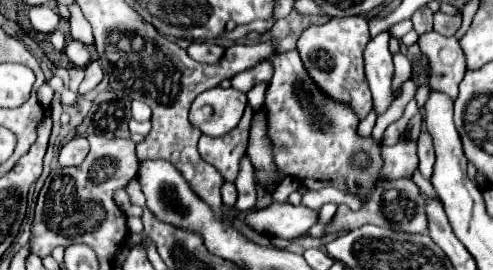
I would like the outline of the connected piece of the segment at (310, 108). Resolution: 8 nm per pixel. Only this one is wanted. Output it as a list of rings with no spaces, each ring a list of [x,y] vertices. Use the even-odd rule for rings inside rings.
[[[300,57],[272,61],[272,67],[274,75],[266,89],[266,135],[272,145],[272,159],[276,167],[286,175],[296,177],[306,189],[316,191],[330,185],[344,193],[356,195],[362,201],[358,211],[352,211],[348,205],[338,205],[336,215],[326,227],[326,235],[358,229],[366,223],[392,231],[426,233],[426,201],[420,195],[418,185],[410,177],[380,179],[384,165],[380,143],[372,137],[358,135],[356,127],[360,119],[352,107],[328,97],[308,75]],[[356,149],[364,149],[372,159],[372,165],[364,171],[356,171],[348,165],[348,157]]]

